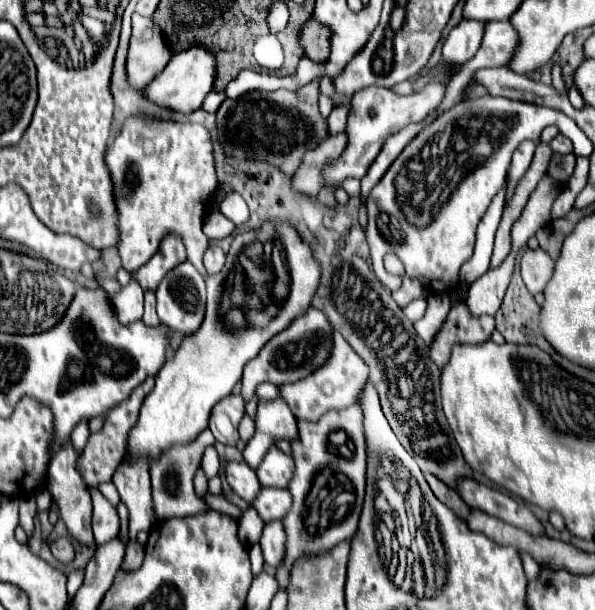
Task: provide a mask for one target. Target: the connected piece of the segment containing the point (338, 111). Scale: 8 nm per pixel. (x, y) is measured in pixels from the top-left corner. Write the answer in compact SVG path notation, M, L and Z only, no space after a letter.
M339 104L333 108L331 116L329 116L329 132L331 134L339 134L339 132L345 132L345 124L347 124L347 104Z

